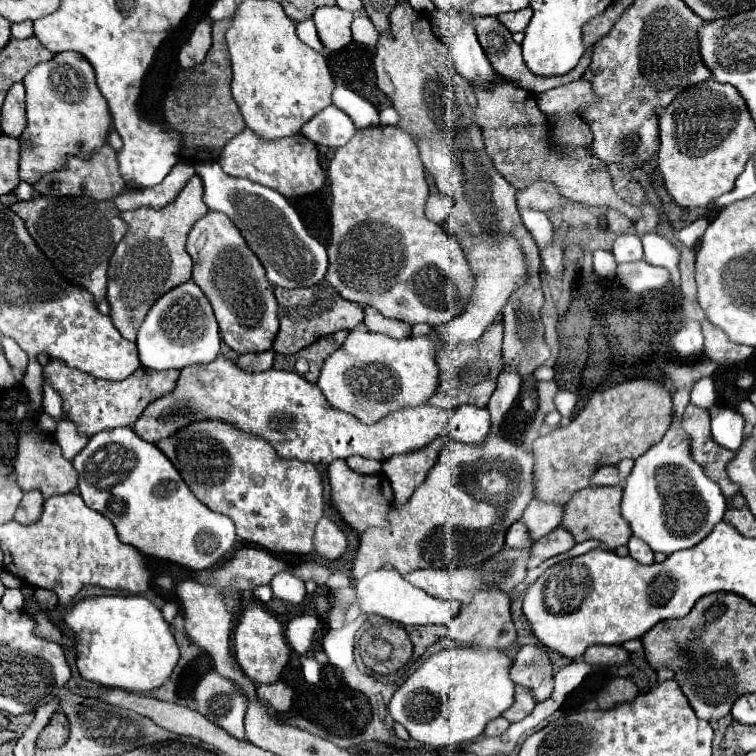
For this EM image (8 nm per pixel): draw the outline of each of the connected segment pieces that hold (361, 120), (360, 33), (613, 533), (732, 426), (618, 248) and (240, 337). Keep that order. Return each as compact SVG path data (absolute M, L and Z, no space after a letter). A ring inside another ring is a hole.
M337 85L333 89L331 99L333 99L333 105L337 109L341 109L345 115L351 117L351 121L355 123L357 129L379 125L379 111L369 101L365 101L363 97L353 93L351 89L347 89L343 85Z
M357 15L351 23L351 31L353 31L353 41L357 41L361 45L375 45L379 39L379 33L375 31L375 27L367 15Z
M589 485L577 493L573 493L573 497L567 501L567 505L563 505L563 521L561 527L565 527L575 543L587 541L587 539L597 539L603 545L607 545L607 549L615 549L619 545L625 545L631 537L631 529L627 527L627 521L619 515L619 499L621 499L623 489L621 487L595 487Z
M714 405L709 409L711 415L711 433L713 439L731 451L737 451L737 447L743 441L743 417L735 409L727 409Z
M623 233L615 239L611 253L615 255L617 263L631 263L643 259L643 249L641 249L641 239L635 233Z
M217 211L201 217L189 233L187 253L193 259L193 281L213 305L223 341L239 355L271 351L279 331L273 287L265 279L263 265L247 247L231 219Z

